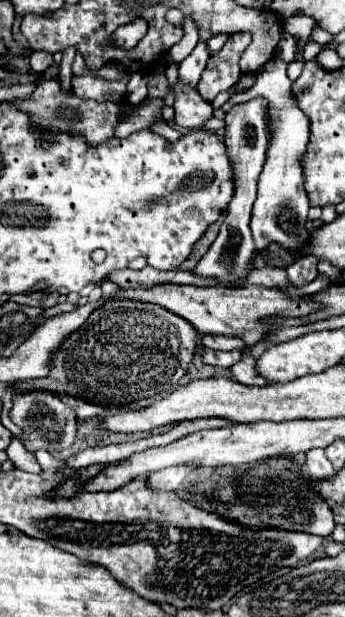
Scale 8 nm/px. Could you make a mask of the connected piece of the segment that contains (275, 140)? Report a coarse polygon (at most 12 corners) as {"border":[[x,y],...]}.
{"border":[[270,60],[228,108],[268,100],[252,208],[256,250],[308,240],[302,156],[310,120],[286,62]]}

